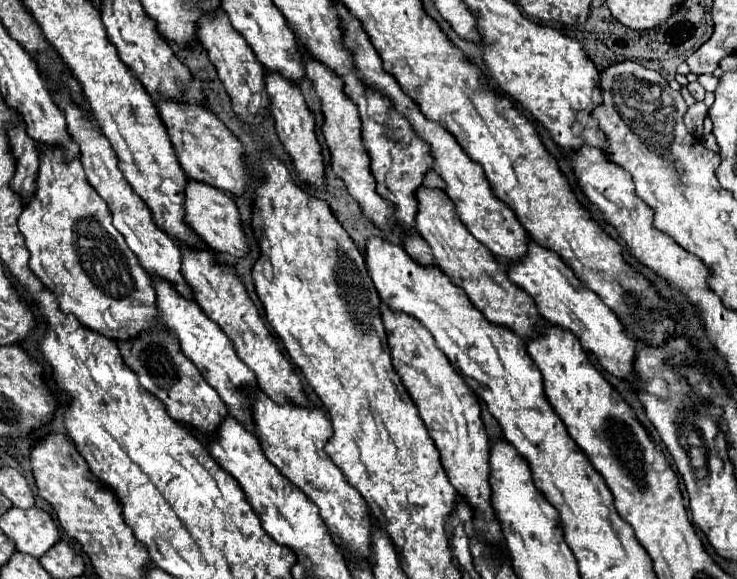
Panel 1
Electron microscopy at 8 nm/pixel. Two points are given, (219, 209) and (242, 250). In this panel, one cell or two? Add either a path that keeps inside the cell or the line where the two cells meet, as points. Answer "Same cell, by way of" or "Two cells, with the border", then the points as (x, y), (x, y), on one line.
Same cell, by way of (207, 217), (243, 249)

